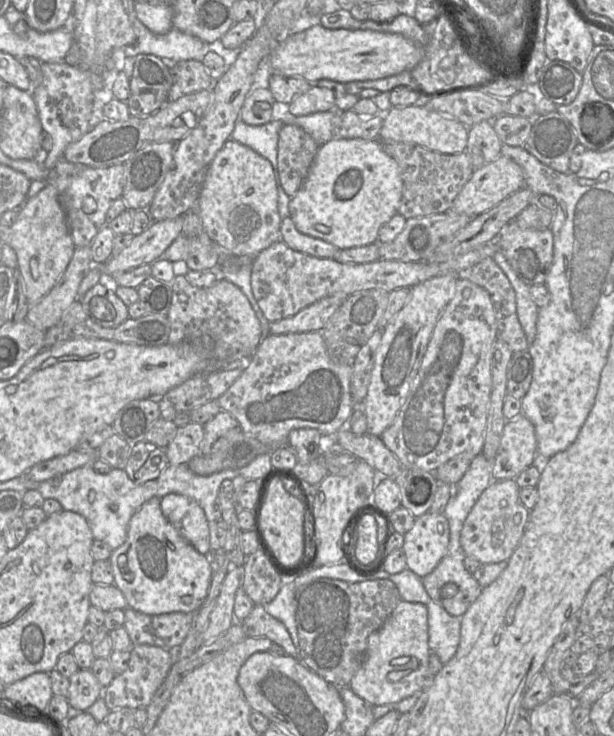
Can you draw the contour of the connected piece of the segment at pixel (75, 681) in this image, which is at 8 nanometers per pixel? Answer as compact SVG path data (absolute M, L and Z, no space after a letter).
M79 668L69 679L68 703L74 709L86 711L103 692L90 669Z

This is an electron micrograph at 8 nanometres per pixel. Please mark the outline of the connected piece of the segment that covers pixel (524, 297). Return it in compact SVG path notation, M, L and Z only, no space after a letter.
M500 251L493 256L493 259L505 273L515 291L517 316L530 346L536 336L539 310L531 297L530 286L519 279Z

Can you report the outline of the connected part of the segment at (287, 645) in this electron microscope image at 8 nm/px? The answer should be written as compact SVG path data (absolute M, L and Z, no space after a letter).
M255 604L241 625L247 637L268 638L273 643L280 645L287 655L298 657L298 649L293 644L284 624L268 614L263 605Z

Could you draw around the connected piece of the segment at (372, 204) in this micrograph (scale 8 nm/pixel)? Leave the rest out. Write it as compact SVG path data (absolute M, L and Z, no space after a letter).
M332 139L319 147L306 180L304 181L302 187L297 192L295 197L291 199L289 204L290 217L299 232L316 239L324 240L334 245L338 249L351 249L355 247L370 245L373 243L379 243L378 233L380 228L394 215L398 214L398 209L400 207L402 198L402 191L403 181L401 178L399 166L397 162L383 150L382 141L380 141L380 139Z

